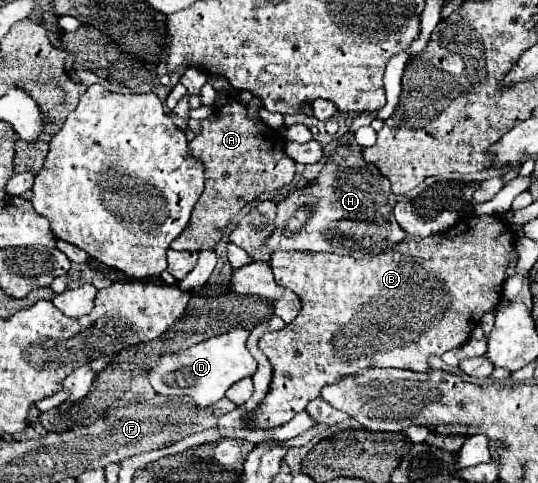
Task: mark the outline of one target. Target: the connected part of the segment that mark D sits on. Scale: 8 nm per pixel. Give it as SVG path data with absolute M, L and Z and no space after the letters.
M236 328L221 334L221 336L199 342L199 344L187 348L187 350L177 352L177 354L163 354L159 360L149 362L149 366L151 366L151 370L149 370L151 386L157 390L157 394L165 394L165 396L191 396L199 406L209 406L209 404L221 400L225 396L225 392L235 382L239 382L243 378L251 378L257 372L257 362L247 348L247 336L249 336L249 331Z

